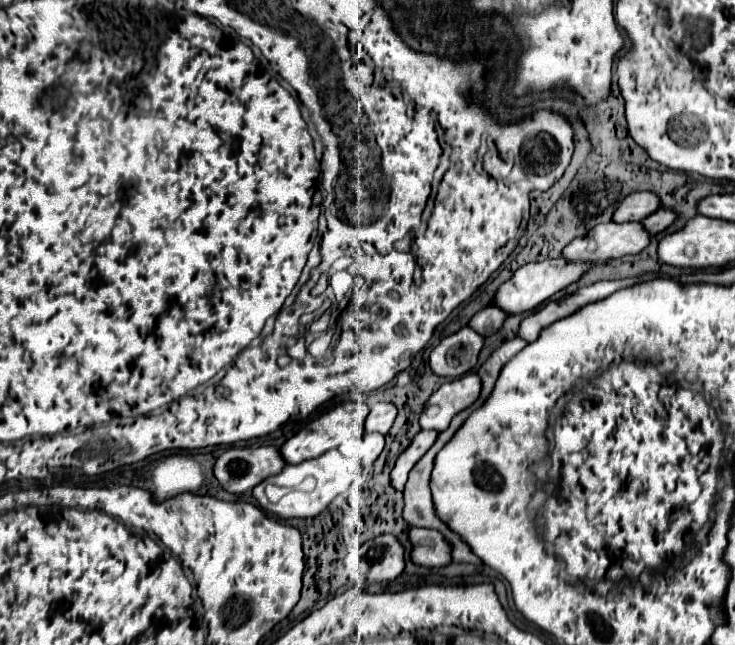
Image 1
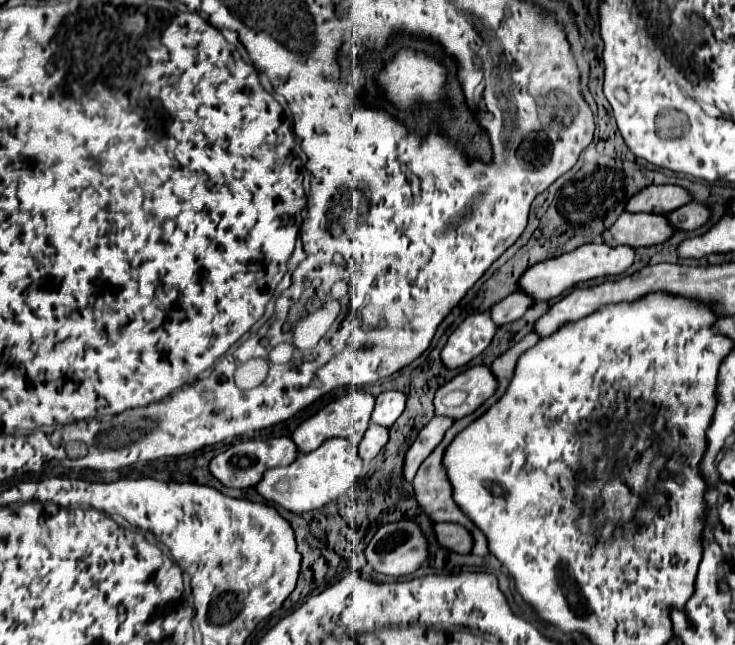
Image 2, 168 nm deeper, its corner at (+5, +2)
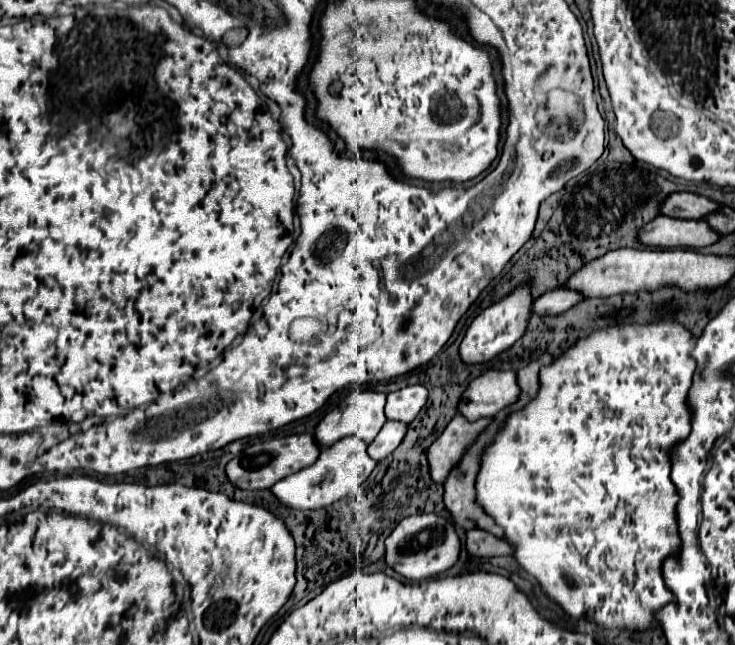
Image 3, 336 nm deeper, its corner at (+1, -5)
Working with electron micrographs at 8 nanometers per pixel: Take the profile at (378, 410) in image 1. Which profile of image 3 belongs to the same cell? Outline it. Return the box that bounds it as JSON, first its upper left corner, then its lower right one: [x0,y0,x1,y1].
[385,385,429,423]

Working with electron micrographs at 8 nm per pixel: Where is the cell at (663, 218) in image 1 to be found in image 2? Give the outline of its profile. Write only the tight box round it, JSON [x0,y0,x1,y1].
[665,202,709,230]

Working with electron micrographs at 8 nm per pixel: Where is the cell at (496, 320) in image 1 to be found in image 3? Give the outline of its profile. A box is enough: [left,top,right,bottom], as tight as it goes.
[533,287,585,315]

